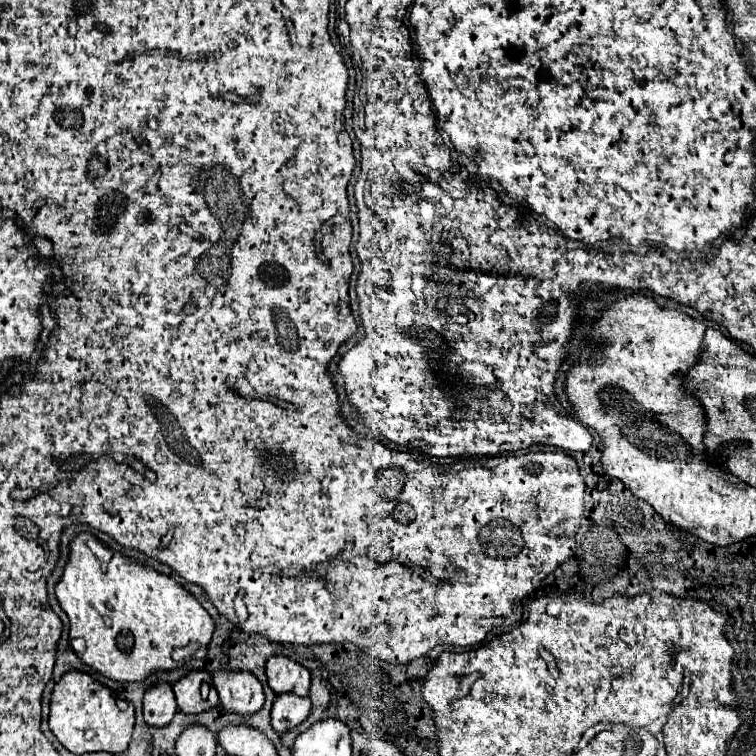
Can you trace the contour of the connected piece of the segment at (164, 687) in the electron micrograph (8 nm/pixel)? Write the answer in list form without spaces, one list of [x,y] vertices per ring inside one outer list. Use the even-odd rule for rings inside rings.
[[[169,683],[155,685],[145,693],[143,715],[145,715],[147,725],[151,727],[169,725],[175,713],[177,713],[177,703],[175,703],[175,695]]]

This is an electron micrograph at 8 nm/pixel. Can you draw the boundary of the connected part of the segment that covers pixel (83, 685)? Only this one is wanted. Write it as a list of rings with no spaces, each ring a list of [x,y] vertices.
[[[69,671],[57,685],[51,695],[51,715],[49,729],[57,741],[71,751],[73,755],[105,751],[119,755],[127,749],[133,733],[135,715],[133,711],[119,711],[111,689],[95,681],[91,675],[81,671]]]

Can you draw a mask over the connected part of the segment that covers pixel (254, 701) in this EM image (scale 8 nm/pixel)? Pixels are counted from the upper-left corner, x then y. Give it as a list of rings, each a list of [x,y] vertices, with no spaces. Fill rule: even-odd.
[[[217,671],[213,673],[213,685],[219,693],[221,709],[227,713],[249,717],[257,713],[265,703],[261,683],[247,671]]]

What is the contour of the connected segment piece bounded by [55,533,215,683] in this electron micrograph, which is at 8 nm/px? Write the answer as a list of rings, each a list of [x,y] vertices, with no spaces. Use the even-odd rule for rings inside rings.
[[[81,533],[71,541],[71,553],[61,581],[57,583],[57,599],[61,609],[67,613],[71,629],[69,637],[83,637],[87,643],[87,651],[81,655],[81,661],[87,663],[97,673],[105,675],[111,681],[119,683],[135,683],[143,681],[159,671],[173,671],[173,651],[177,647],[185,647],[189,643],[197,643],[207,649],[213,637],[213,619],[209,613],[195,601],[177,581],[167,575],[157,573],[147,565],[137,565],[135,561],[123,557],[121,553],[113,553],[111,561],[103,565],[87,547],[91,533]]]

